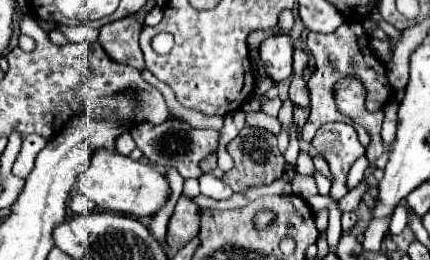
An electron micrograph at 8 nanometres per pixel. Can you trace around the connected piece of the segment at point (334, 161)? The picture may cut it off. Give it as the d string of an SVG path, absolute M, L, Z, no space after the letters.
M343 122L325 124L317 130L311 144L317 148L317 152L329 162L331 174L333 174L333 186L331 196L341 198L347 194L347 174L353 162L365 154L365 148L357 140L357 132Z

